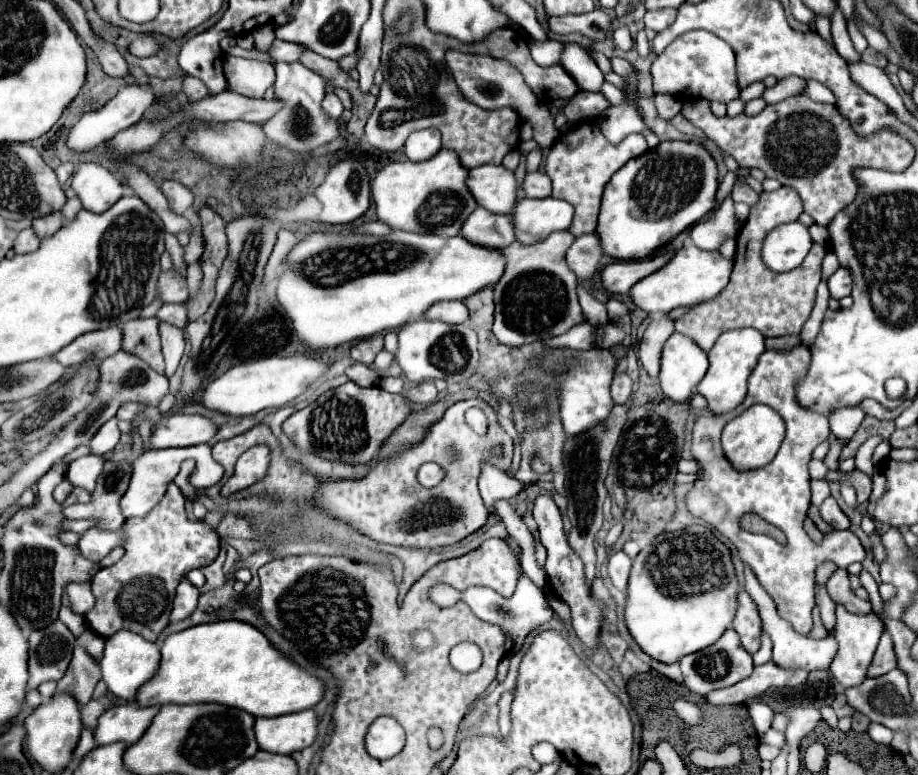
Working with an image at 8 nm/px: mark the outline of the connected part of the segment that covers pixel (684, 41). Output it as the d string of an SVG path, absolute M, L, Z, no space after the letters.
M692 30L678 36L664 54L656 56L652 62L652 80L654 92L664 92L678 96L680 100L718 100L730 102L738 98L740 90L736 88L736 68L734 68L734 52L732 48L720 40L718 36L706 30Z

